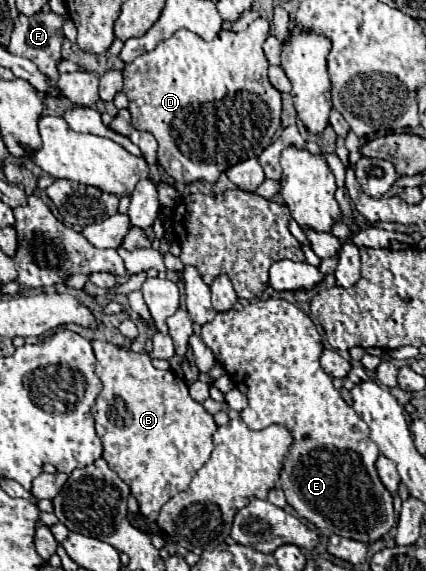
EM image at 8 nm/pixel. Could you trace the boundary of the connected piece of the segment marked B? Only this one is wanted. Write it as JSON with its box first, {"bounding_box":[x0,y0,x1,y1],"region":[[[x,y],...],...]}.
{"bounding_box":[91,340,217,516],"region":[[[93,340],[93,350],[97,356],[95,374],[103,382],[103,390],[91,408],[95,416],[95,430],[103,444],[103,458],[119,474],[119,478],[131,488],[131,494],[139,502],[139,512],[143,516],[157,514],[165,502],[169,502],[177,492],[189,488],[197,470],[209,460],[215,450],[213,434],[217,424],[213,416],[203,408],[201,402],[193,400],[189,386],[173,370],[157,370],[151,364],[149,354],[137,354],[133,350]]]}

